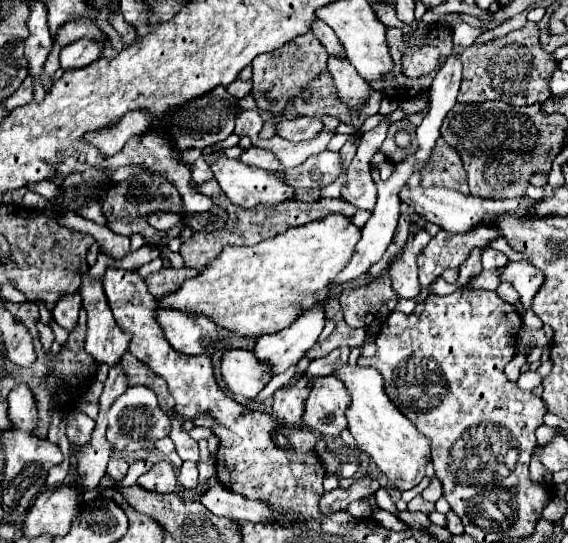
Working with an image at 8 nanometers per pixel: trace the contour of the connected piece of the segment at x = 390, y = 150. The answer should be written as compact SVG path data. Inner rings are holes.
M389 128L389 136L387 136L387 140L381 144L379 152L383 152L387 160L391 160L391 162L399 164L399 162L403 160L403 156L413 154L413 152L415 152L415 148L413 148L413 144L411 144L411 148L399 148L399 146L393 142L393 138L395 138L395 136L393 136L393 128Z

